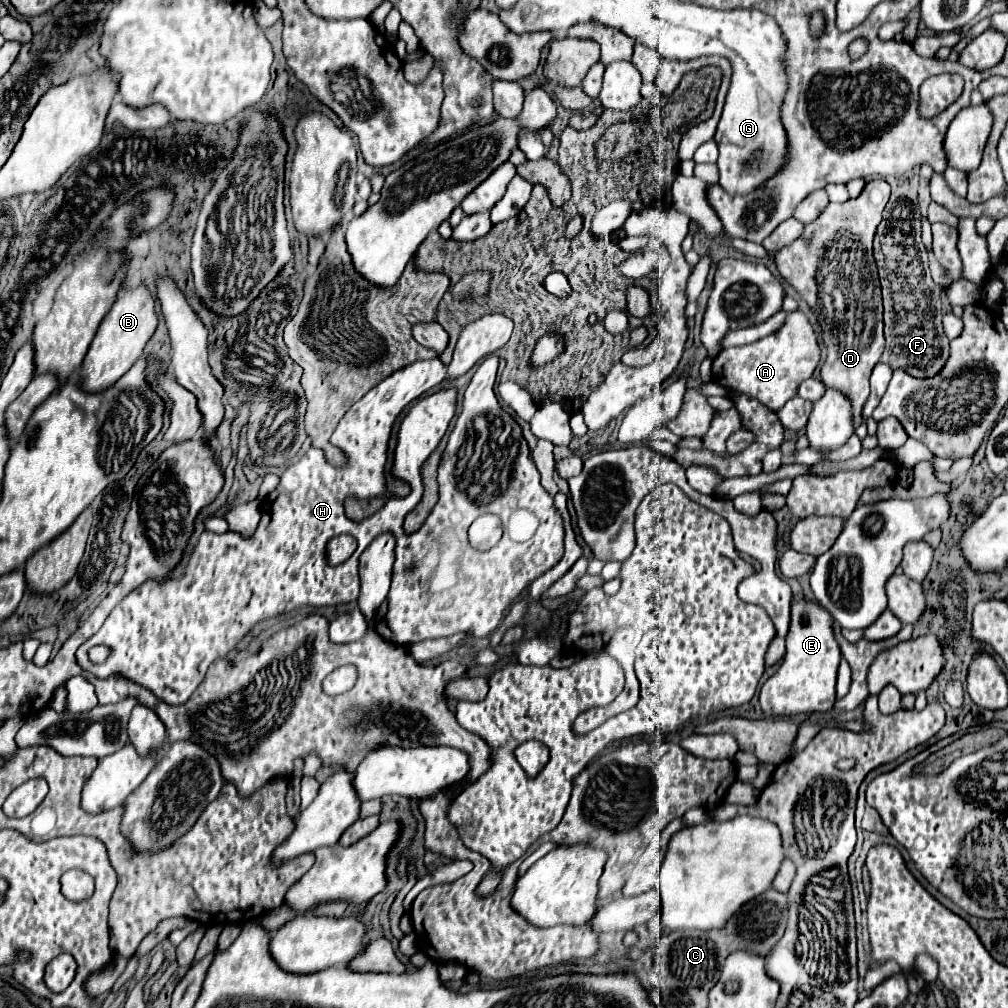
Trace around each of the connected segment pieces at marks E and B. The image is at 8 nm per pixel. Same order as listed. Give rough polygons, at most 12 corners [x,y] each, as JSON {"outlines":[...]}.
{"outlines":[[[793,600],[765,716],[829,712],[841,650],[833,616]],[[145,284],[121,290],[81,364],[83,390],[113,386],[159,324]]]}

